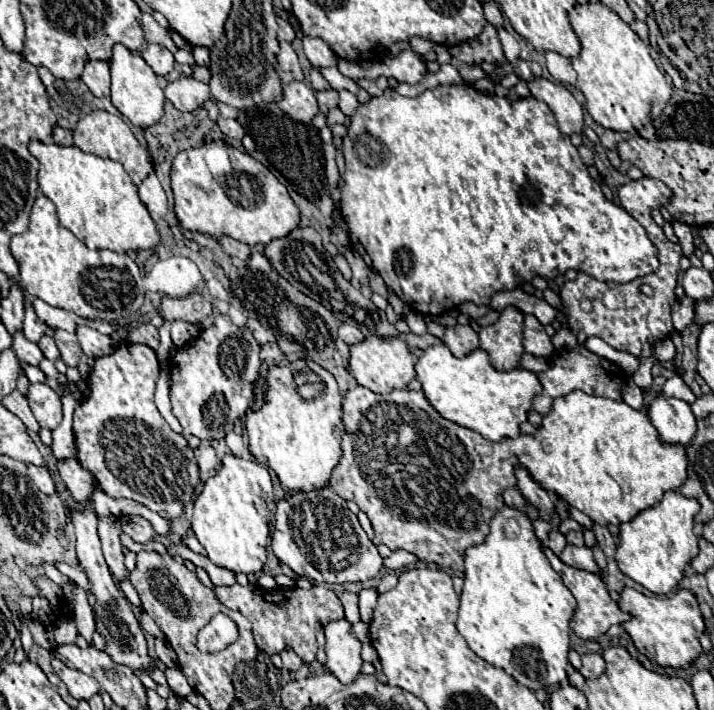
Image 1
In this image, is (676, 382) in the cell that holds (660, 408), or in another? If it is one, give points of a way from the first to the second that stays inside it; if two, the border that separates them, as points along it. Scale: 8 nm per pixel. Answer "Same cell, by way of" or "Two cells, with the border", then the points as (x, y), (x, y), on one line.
Two cells, with the border (658, 393), (665, 395), (665, 397), (681, 399), (682, 402), (688, 403), (691, 406)

